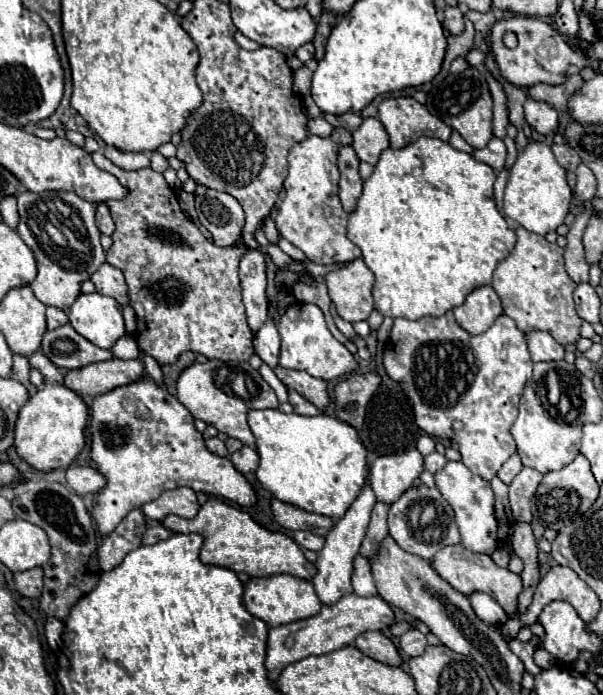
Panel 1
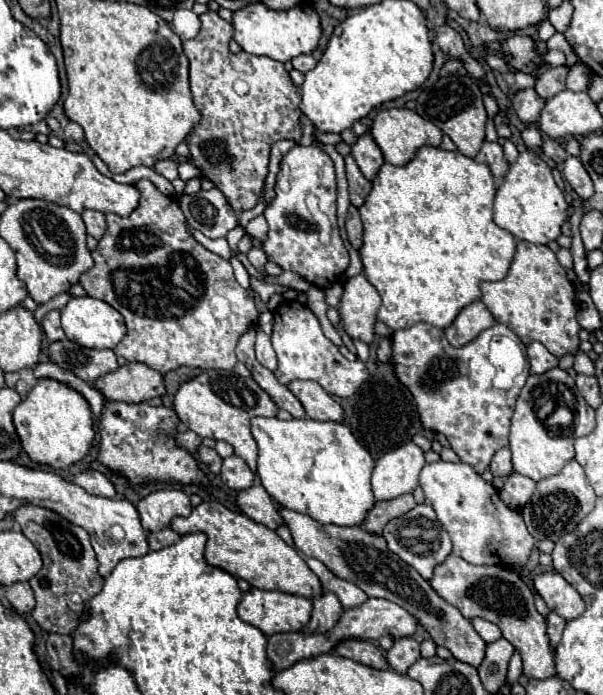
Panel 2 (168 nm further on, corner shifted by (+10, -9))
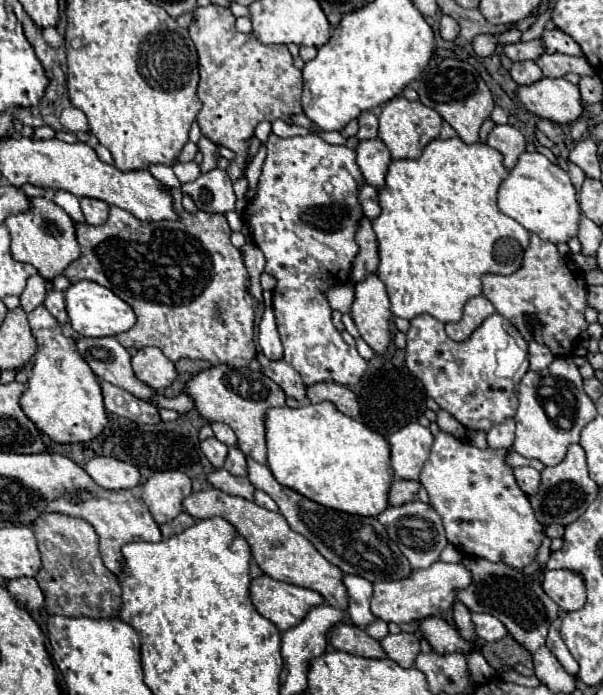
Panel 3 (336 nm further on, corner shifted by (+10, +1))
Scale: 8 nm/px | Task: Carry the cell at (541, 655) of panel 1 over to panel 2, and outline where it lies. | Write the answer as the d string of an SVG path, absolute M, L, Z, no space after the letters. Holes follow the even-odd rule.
M448 555L446 561L434 569L430 585L446 603L458 607L466 619L482 617L498 625L502 635L520 651L528 679L548 679L556 675L554 655L546 637L546 619L534 607L534 593L510 567L472 565L456 555Z

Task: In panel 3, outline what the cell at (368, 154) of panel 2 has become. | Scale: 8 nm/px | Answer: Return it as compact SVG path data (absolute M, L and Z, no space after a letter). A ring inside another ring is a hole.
M370 139L370 141L360 141L358 149L358 167L366 179L368 185L376 187L376 189L382 189L384 187L384 179L386 179L386 171L388 171L388 165L392 161L390 157L390 151L386 149L386 145L380 141L380 139Z

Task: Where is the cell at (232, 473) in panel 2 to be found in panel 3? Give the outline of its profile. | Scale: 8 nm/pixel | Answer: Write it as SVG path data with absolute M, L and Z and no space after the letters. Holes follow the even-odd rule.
M232 447L228 451L224 469L228 473L232 473L232 475L246 475L246 457L244 457L244 453L238 447Z

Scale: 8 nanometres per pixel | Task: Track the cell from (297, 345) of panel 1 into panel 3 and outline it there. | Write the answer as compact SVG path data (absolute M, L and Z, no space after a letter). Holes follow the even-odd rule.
M270 133L266 143L266 159L258 179L254 199L246 205L242 219L250 227L252 241L266 257L264 271L276 279L272 291L272 309L278 323L278 333L284 345L284 361L290 363L306 385L334 381L340 385L356 385L366 371L366 361L350 347L340 331L332 325L332 307L326 301L326 291L350 279L350 265L358 253L354 241L358 221L364 217L358 201L358 191L364 177L356 165L356 153L342 145L330 145L318 135L278 137Z

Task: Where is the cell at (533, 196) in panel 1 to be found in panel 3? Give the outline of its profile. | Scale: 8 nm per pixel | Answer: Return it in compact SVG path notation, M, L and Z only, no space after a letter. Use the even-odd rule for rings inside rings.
M534 151L534 153L522 153L516 167L510 171L508 179L500 185L498 191L498 207L508 217L516 219L522 227L526 227L530 233L542 237L544 241L550 241L554 245L566 243L578 233L580 225L580 205L578 205L578 191L570 181L570 175L552 163L546 155Z

